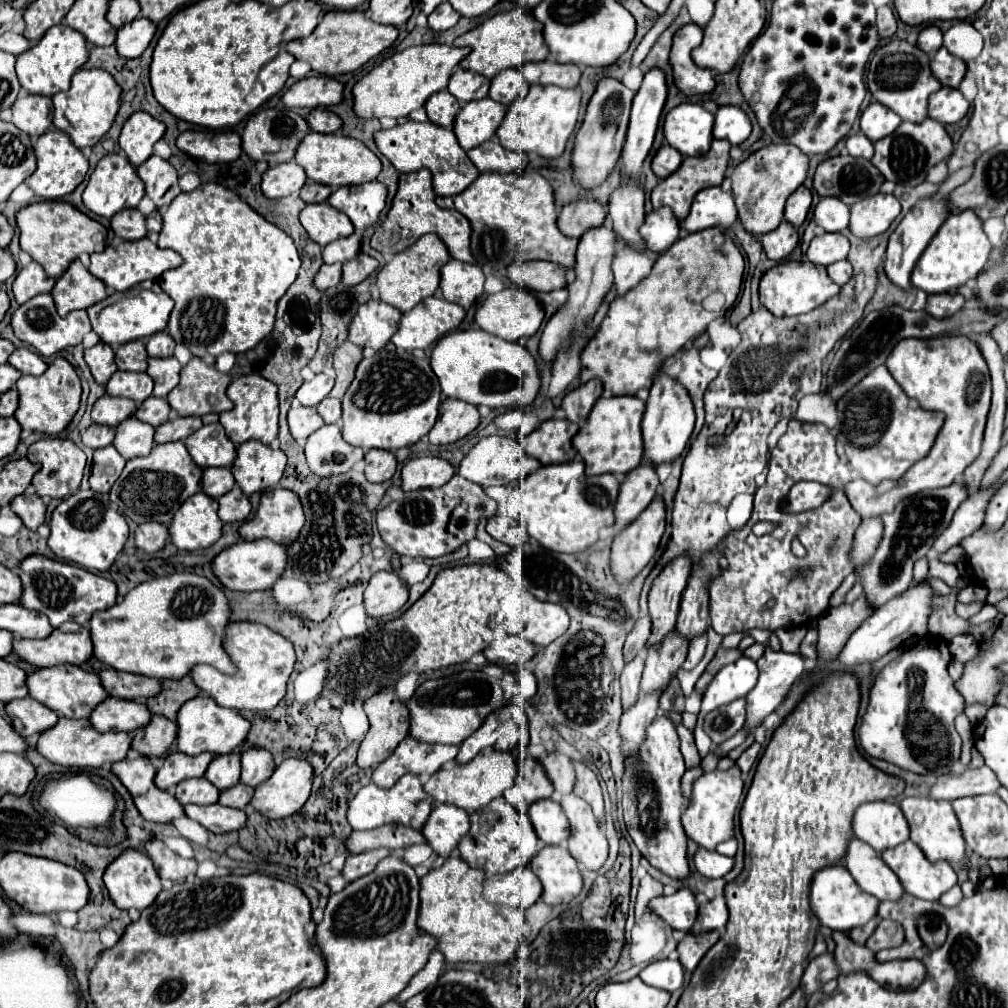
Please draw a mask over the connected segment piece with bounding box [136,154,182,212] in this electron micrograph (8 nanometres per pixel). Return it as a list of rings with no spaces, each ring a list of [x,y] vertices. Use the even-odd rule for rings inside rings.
[[[156,154],[150,156],[142,166],[138,166],[136,172],[146,184],[146,196],[152,198],[160,212],[164,212],[170,202],[182,192],[174,166]]]

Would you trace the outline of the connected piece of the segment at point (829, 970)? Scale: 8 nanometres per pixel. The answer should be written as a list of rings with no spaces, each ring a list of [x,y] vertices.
[[[824,952],[814,960],[810,960],[810,964],[804,970],[800,986],[806,996],[812,996],[814,992],[820,992],[820,986],[832,978],[838,978],[838,966],[836,966],[834,954]]]

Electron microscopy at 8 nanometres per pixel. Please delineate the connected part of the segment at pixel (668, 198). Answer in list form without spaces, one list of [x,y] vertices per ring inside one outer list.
[[[712,140],[712,146],[708,150],[708,154],[702,156],[694,156],[694,158],[684,158],[684,162],[680,164],[680,168],[670,174],[670,178],[664,178],[658,182],[658,186],[652,190],[652,206],[660,208],[660,206],[670,206],[676,214],[678,220],[688,216],[690,204],[694,200],[694,196],[708,186],[720,186],[728,168],[728,150],[730,150],[730,142],[724,140]]]

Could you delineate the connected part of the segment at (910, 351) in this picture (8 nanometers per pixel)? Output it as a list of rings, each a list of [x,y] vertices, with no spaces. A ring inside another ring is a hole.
[[[968,336],[940,338],[906,338],[900,340],[888,354],[886,368],[902,386],[902,390],[920,402],[924,410],[946,414],[946,422],[936,438],[936,444],[926,458],[918,460],[900,480],[884,480],[872,486],[866,480],[854,480],[846,486],[846,496],[860,518],[878,518],[896,508],[900,498],[918,494],[920,490],[944,488],[958,480],[968,464],[980,454],[986,416],[990,410],[990,374],[980,348]]]

